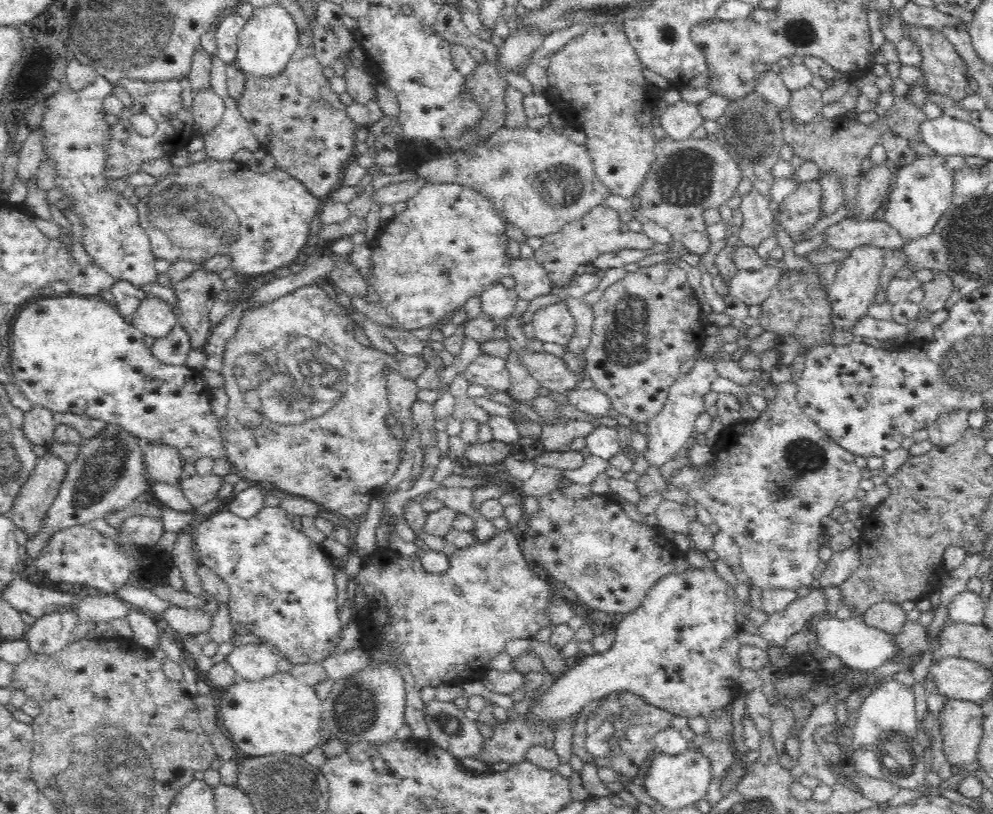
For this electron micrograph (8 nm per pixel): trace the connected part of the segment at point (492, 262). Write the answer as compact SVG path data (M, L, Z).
M426 182L408 198L404 211L387 224L382 236L370 244L370 272L364 276L365 291L361 297L384 310L400 328L411 331L434 324L454 308L462 308L467 298L480 294L493 282L500 282L503 276L514 278L519 298L530 301L542 293L548 294L553 284L546 270L534 258L510 258L506 253L508 241L505 220L482 193L460 184Z

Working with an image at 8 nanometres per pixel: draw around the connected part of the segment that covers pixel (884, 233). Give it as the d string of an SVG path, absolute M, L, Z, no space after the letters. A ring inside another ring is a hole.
M849 217L828 227L826 231L827 244L822 249L831 248L851 252L861 247L876 247L882 249L902 249L911 239L902 235L900 229L890 225L886 220L867 220L854 222Z

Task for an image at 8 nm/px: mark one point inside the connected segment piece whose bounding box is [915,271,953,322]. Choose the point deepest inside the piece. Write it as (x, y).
(937, 292)

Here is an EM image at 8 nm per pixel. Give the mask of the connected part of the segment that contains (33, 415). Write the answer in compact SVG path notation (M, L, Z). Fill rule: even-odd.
M32 405L23 411L21 429L25 439L34 446L45 446L53 440L52 411L49 408Z

